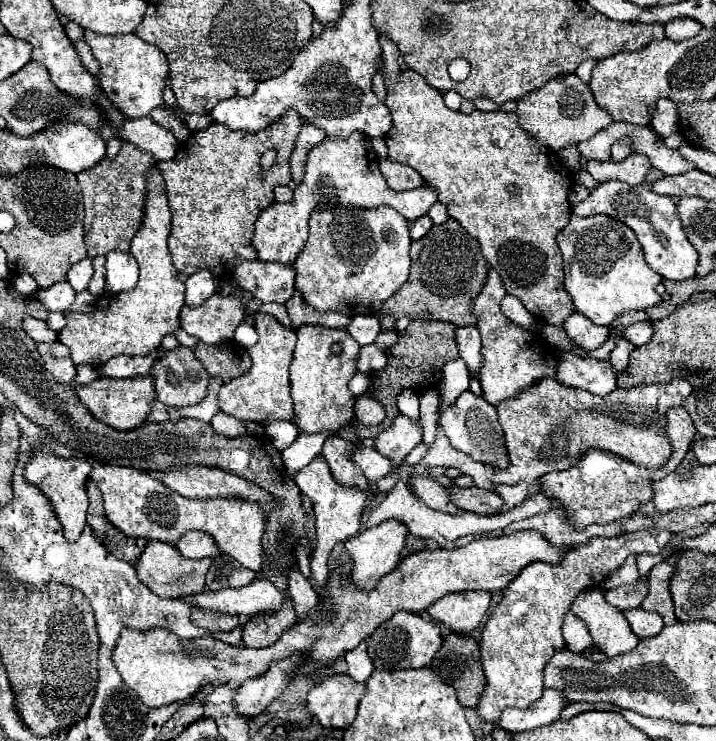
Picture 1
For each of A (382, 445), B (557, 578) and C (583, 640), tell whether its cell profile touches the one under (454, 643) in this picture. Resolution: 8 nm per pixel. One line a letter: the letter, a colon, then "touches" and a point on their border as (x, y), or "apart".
A: apart
B: touches (483, 674)
C: apart

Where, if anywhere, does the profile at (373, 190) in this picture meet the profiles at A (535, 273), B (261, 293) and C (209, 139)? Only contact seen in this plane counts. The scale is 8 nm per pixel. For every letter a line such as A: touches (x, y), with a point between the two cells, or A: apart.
A: touches (433, 187)
B: touches (275, 260)
C: touches (254, 230)

